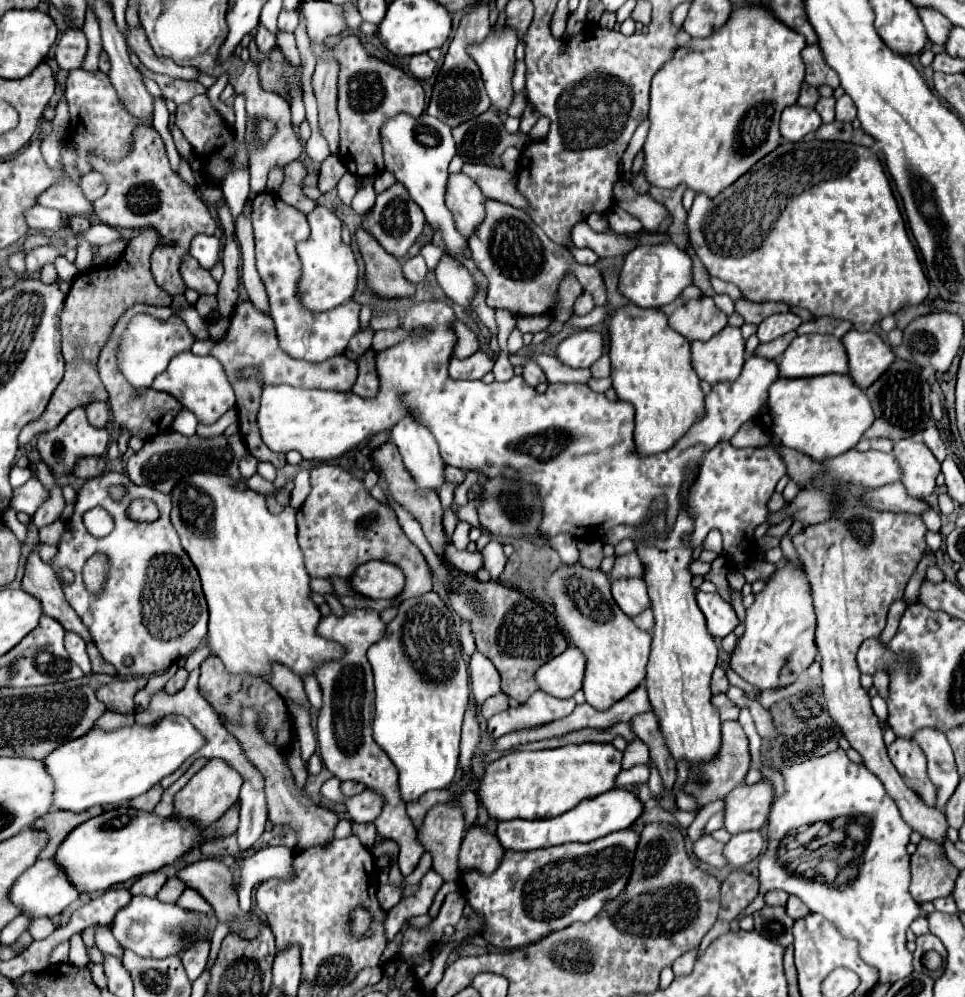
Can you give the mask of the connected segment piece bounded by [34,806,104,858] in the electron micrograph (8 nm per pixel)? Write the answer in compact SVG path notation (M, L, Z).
M102 806L88 808L84 812L52 810L52 812L44 814L40 820L36 820L34 822L36 828L50 832L50 842L40 852L40 858L52 858L56 854L56 848L60 848L60 840L64 840L64 836L68 836L68 832L72 832L72 828L76 828L76 824L82 824L84 820L90 820L92 816L98 816L100 812L104 812Z

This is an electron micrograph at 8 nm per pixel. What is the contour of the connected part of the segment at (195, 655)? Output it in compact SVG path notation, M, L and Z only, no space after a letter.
M206 645L200 649L195 650L191 655L185 660L184 668L191 672L195 668L199 668L201 663L211 654L209 647Z

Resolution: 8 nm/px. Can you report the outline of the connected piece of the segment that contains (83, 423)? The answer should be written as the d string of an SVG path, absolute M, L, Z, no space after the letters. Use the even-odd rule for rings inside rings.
M76 408L58 424L58 428L40 434L38 442L36 442L36 448L38 448L40 458L52 470L52 474L54 476L64 476L64 474L70 474L72 466L76 464L76 460L80 456L102 456L108 448L108 440L110 440L108 436L110 434L108 434L106 428L96 428L88 422L84 408Z

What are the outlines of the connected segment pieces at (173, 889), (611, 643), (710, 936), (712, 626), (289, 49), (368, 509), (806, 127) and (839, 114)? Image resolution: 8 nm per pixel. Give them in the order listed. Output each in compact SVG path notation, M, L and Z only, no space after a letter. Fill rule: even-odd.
M168 878L166 884L162 886L162 890L156 894L158 900L164 900L164 902L176 902L178 896L182 894L184 890L184 884L180 884L178 878Z
M580 562L564 564L552 572L544 582L544 592L552 602L552 614L560 624L560 632L568 644L580 648L586 658L584 694L586 702L598 710L610 708L632 692L646 676L646 662L650 654L650 632L638 630L632 620L620 610L610 594L608 574L600 568L590 570Z
M717 920L713 927L708 931L708 933L704 936L702 939L700 945L699 945L699 952L698 957L700 957L703 952L708 948L708 946L711 944L711 942L716 939L718 936L728 932L730 930L730 924L729 922Z
M698 592L696 596L700 610L706 616L706 624L708 624L708 632L714 638L726 638L730 632L734 632L734 628L740 624L734 608L716 594L706 594L706 592Z
M278 30L277 43L283 50L287 61L292 66L297 66L300 63L300 54L297 50L294 34Z
M320 464L316 468L310 470L310 494L304 500L302 508L296 514L296 522L298 522L298 544L304 552L304 562L306 562L306 570L312 578L344 578L350 580L354 570L360 564L366 564L370 560L382 560L382 562L390 562L396 564L405 576L404 590L395 598L395 606L398 606L402 601L418 597L424 592L432 590L432 574L430 568L424 560L424 556L402 532L396 514L392 510L388 510L386 506L382 506L380 502L376 502L366 490L362 480L354 478L350 472L342 470L340 466L330 466L330 464Z
M798 104L784 108L782 122L780 122L780 134L786 140L800 140L810 132L816 132L822 126L822 118L814 108L802 108Z
M842 96L836 100L836 120L840 122L852 122L856 118L856 106L850 96Z

